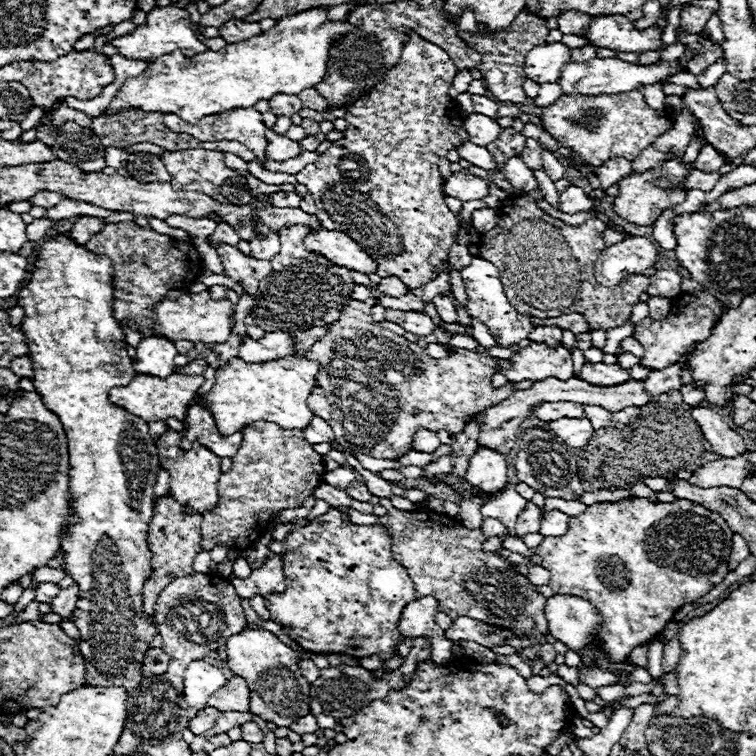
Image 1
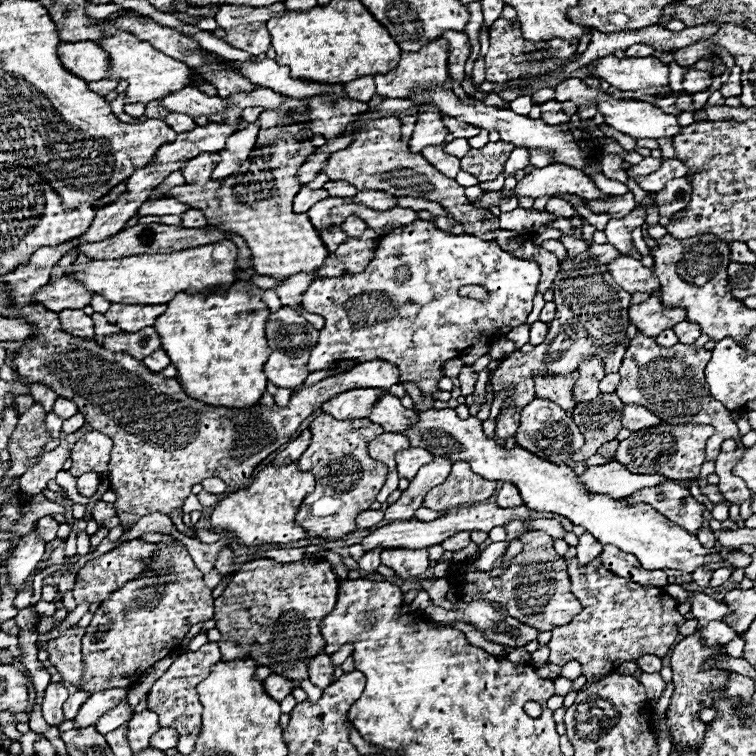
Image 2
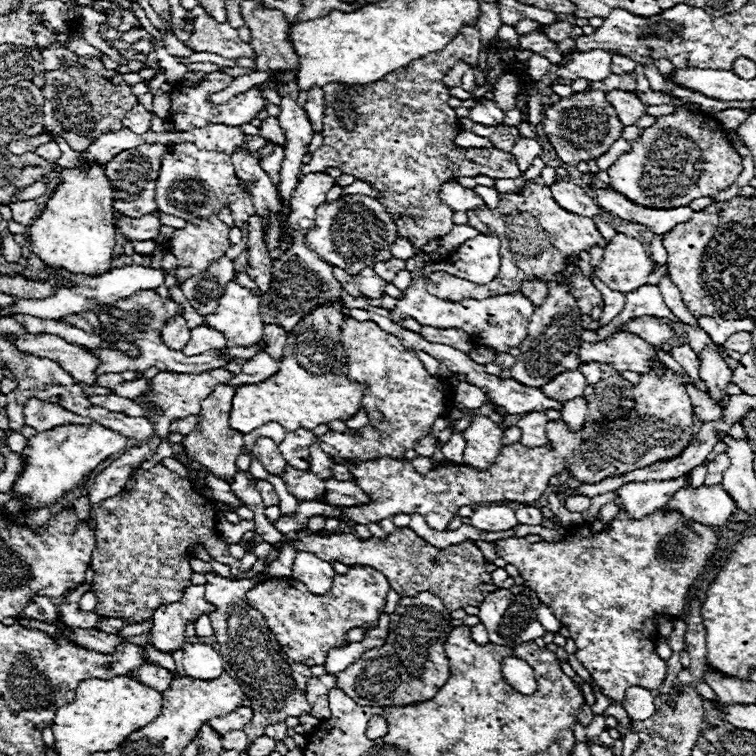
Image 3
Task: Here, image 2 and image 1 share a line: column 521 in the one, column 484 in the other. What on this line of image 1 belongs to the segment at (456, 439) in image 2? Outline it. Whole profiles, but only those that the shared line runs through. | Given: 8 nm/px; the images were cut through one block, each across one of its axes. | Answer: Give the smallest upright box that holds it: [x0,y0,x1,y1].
[466,448,508,494]

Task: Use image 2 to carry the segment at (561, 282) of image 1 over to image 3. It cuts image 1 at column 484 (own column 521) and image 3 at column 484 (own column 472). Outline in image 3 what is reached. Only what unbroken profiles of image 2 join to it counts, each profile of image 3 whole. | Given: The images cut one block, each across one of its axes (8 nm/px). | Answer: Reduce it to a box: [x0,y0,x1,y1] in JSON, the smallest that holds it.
[426,176,606,302]

